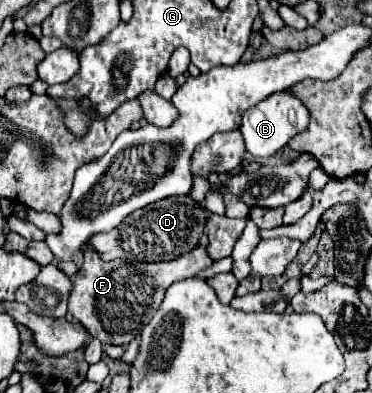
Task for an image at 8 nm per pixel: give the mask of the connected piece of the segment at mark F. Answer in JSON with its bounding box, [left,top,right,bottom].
[68,246,214,346]

